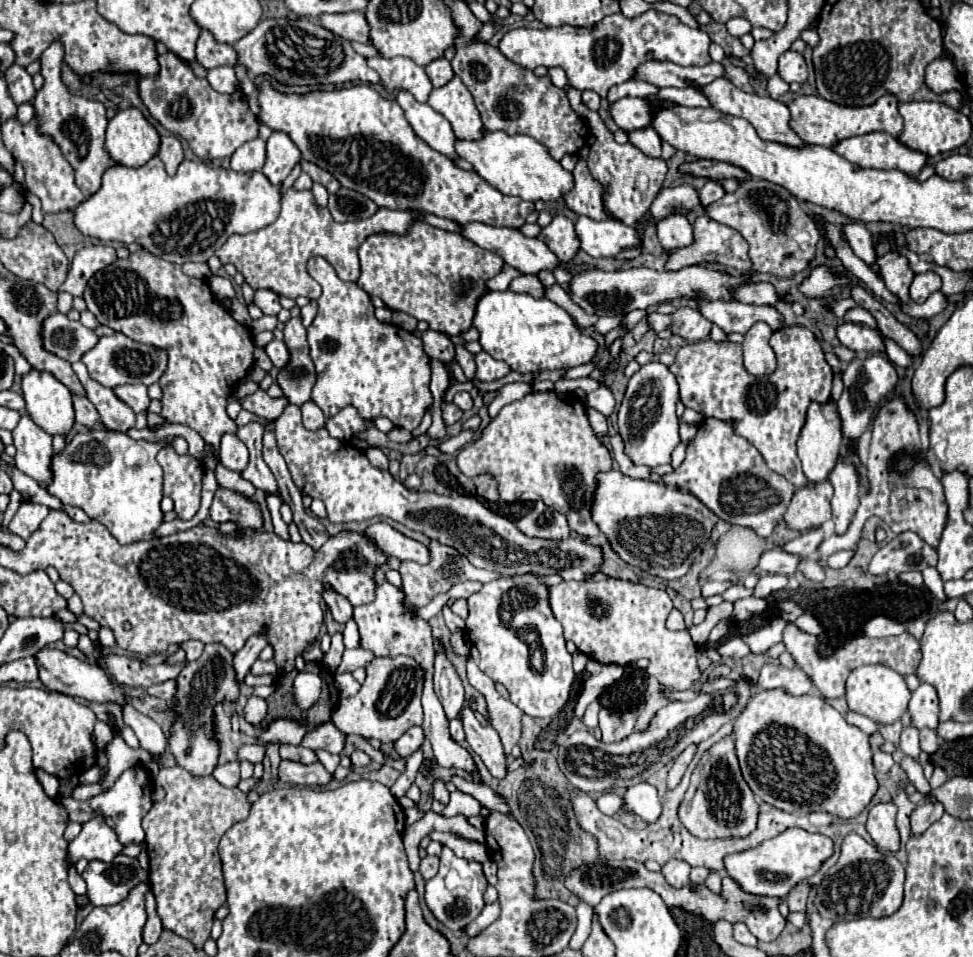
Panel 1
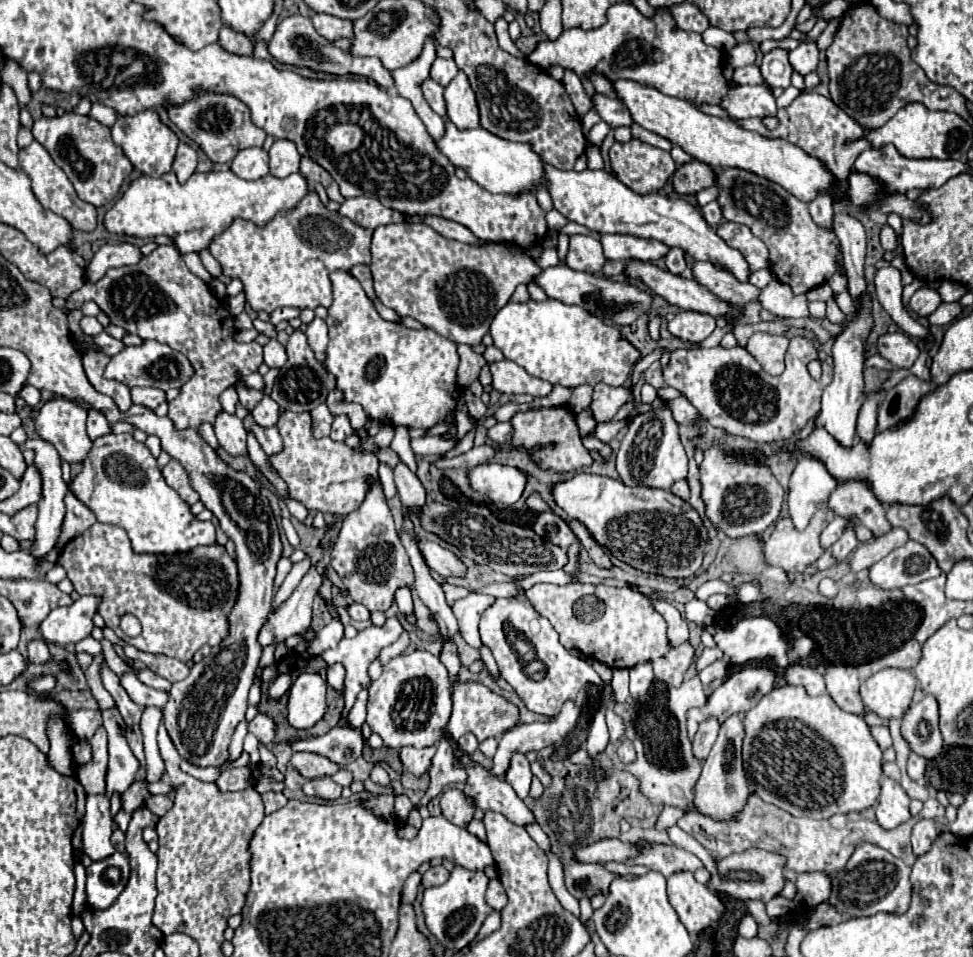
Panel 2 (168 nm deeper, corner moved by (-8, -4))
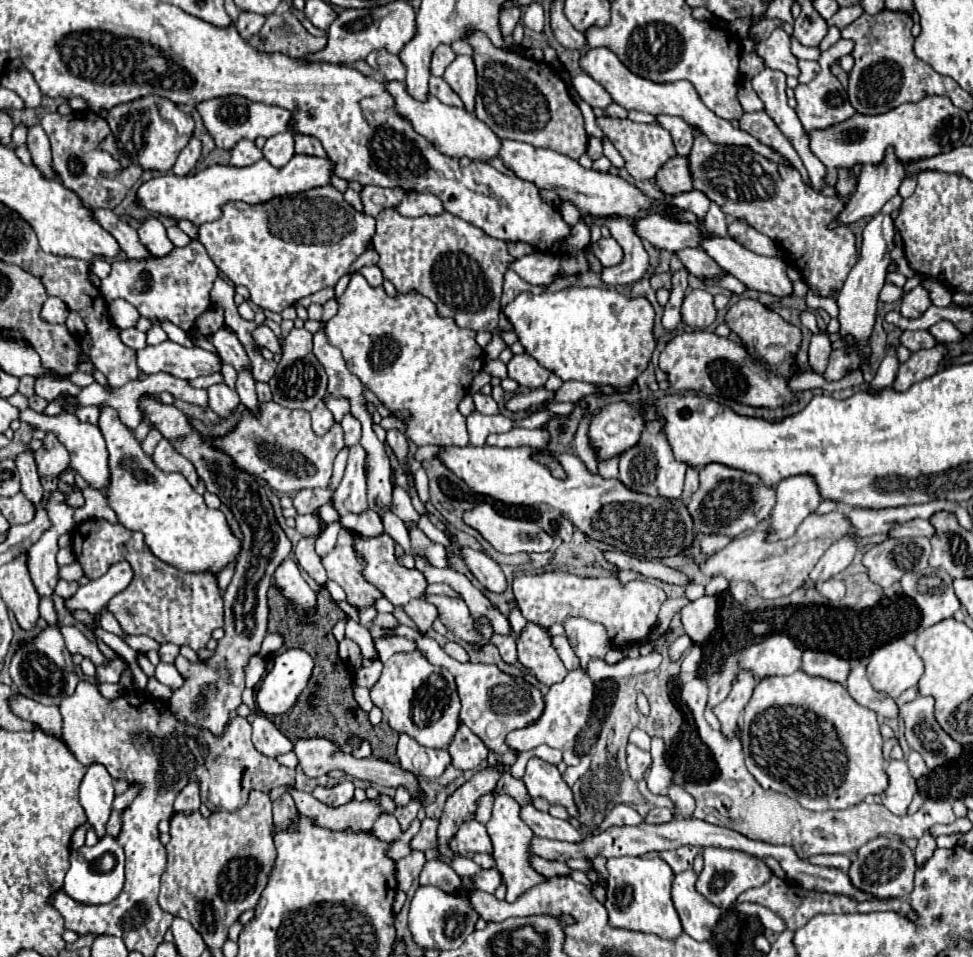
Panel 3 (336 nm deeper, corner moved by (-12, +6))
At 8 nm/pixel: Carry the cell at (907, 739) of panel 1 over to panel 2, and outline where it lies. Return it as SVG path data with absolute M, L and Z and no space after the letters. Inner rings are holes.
M912 752L908 758L908 776L912 780L920 780L924 776L924 770L926 770L926 758Z

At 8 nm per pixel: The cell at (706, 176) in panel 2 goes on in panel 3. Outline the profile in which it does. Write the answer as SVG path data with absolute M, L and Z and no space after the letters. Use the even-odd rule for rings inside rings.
M674 156L656 174L656 182L664 194L682 194L692 190L692 174L686 156Z

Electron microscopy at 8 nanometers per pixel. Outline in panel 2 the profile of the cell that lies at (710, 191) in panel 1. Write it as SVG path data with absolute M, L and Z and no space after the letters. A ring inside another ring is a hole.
M710 202L702 208L702 216L706 220L708 226L718 226L722 222L722 212L720 212L720 206L718 202Z

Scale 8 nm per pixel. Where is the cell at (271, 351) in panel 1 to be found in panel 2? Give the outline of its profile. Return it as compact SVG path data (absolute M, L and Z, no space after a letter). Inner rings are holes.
M272 338L264 346L264 362L270 368L282 368L286 364L286 350L284 350L284 346L276 338Z

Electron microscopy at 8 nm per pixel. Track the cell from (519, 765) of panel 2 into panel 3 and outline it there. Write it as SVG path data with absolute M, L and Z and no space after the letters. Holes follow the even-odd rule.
M530 758L526 764L526 772L522 776L522 782L528 788L528 794L532 798L544 798L550 804L560 802L566 806L568 814L574 816L574 804L572 804L572 790L566 786L566 782L560 778L560 772L554 764L546 764L540 758Z

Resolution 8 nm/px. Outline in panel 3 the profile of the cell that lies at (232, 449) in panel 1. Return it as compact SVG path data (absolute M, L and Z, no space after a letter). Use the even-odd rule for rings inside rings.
M214 384L208 388L208 396L210 396L210 408L220 416L220 418L230 418L234 414L234 410L240 404L240 398L236 394L236 390L228 388L226 384Z

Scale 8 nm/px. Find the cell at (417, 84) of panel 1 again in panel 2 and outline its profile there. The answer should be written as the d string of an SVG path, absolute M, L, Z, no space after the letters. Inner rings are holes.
M428 78L428 80L422 84L422 90L424 90L424 96L426 96L430 108L444 118L444 116L446 116L446 102L444 102L444 96L442 96L442 94L444 94L444 88L442 88L438 82L434 82L434 80Z

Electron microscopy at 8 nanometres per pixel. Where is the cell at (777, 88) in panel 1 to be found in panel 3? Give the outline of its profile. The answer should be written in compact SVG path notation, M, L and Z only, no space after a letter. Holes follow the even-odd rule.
M798 60L798 70L800 70L798 82L800 82L800 84L808 84L810 80L814 80L814 78L816 78L816 74L820 72L820 66L818 66L818 62Z

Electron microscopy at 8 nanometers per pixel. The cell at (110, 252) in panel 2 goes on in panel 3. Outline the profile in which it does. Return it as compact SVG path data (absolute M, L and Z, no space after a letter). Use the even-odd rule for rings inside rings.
M150 218L138 228L140 244L152 254L152 256L162 256L172 250L172 242L166 236L166 228L162 226L160 220Z

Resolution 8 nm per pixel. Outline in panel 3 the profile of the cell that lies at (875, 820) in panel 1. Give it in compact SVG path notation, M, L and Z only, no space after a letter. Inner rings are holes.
M890 760L886 766L890 784L882 794L882 804L896 816L904 816L916 792L916 780L912 778L904 760Z

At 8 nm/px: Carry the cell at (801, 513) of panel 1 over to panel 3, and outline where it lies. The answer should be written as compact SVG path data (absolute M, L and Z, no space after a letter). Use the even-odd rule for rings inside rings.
M812 512L808 518L804 518L792 538L768 542L768 530L754 530L746 538L732 540L726 548L718 550L702 564L702 572L708 576L726 576L730 580L730 586L734 586L736 582L752 582L762 598L788 596L796 588L806 584L808 574L822 558L822 554L846 532L854 534L854 528L850 526L850 522L846 522L846 516L842 512Z

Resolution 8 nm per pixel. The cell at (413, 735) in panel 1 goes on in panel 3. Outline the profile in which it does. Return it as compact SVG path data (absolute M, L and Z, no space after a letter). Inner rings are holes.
M400 734L398 758L404 770L424 778L438 778L444 772L444 768L450 764L448 750L426 748L408 734Z

